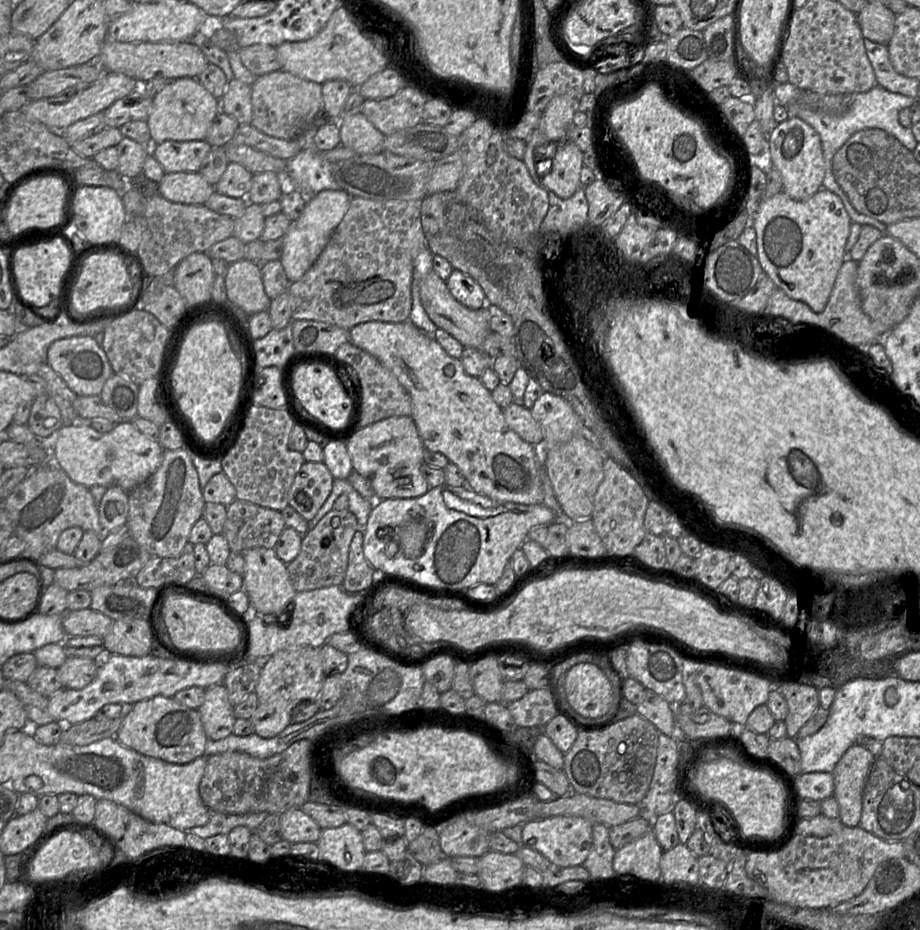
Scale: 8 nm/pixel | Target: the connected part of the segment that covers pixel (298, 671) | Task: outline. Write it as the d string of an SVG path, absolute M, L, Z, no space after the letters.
M288 648L273 654L261 669L255 689L258 706L250 718L255 733L263 738L272 738L283 731L291 724L292 710L299 703L318 699L324 680L319 648Z

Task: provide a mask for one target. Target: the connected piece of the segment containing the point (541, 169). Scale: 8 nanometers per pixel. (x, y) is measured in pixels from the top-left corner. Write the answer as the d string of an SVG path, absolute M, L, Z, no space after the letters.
M554 96L547 104L538 127L526 143L523 162L533 181L561 199L574 195L580 186L580 171L583 167L583 152L571 139L571 129L577 102L570 97Z

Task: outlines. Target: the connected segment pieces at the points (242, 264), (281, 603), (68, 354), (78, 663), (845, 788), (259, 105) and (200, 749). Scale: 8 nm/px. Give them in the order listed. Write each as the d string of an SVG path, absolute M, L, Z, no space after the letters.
M246 259L236 261L229 265L224 279L230 303L240 307L249 316L261 311L269 312L271 299L264 290L260 264Z
M251 548L247 549L242 552L243 558L244 558L244 574L243 574L243 589L247 593L250 604L254 607L254 609L257 612L258 616L264 616L267 614L273 614L275 615L276 619L276 626L281 626L282 621L279 619L279 616L283 612L282 616L284 615L284 611L286 609L293 609L293 603L292 600L294 596L296 595L296 591L291 583L291 580L289 578L289 574L287 572L287 564L283 563L279 557L277 556L274 549L266 549L266 548Z
M72 336L54 341L47 350L47 363L77 396L99 396L105 382L114 374L103 348L91 336Z
M67 657L57 668L58 679L63 688L82 689L97 675L100 660L84 657Z
M853 744L832 772L833 796L839 804L839 818L844 826L857 827L860 823L863 790L875 759L866 748Z
M285 70L256 78L251 85L253 118L251 125L266 135L279 139L296 138L312 125L315 114L323 109L322 86L295 76Z
M157 695L126 706L126 715L115 738L125 747L143 755L175 764L187 764L204 755L208 737L198 710L177 702L173 697Z

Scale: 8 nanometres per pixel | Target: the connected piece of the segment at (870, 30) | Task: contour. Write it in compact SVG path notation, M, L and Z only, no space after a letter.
M868 2L856 19L865 39L888 45L894 34L896 15L886 5Z

